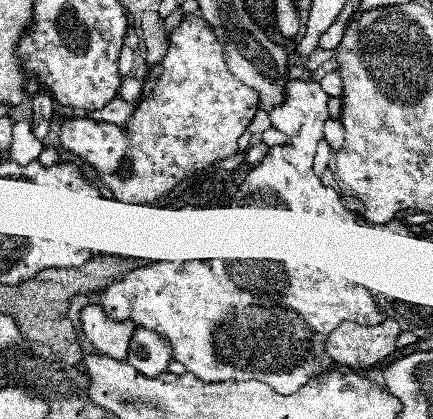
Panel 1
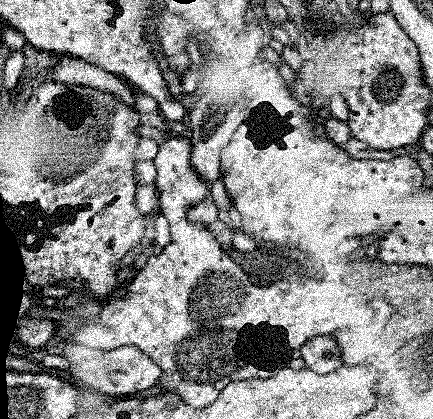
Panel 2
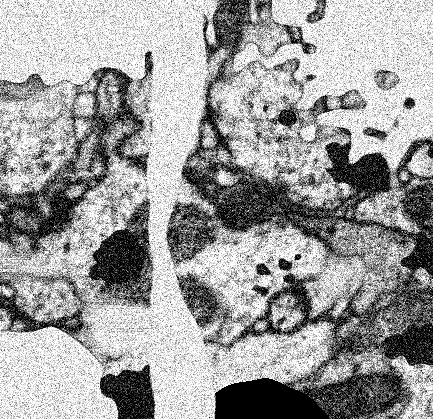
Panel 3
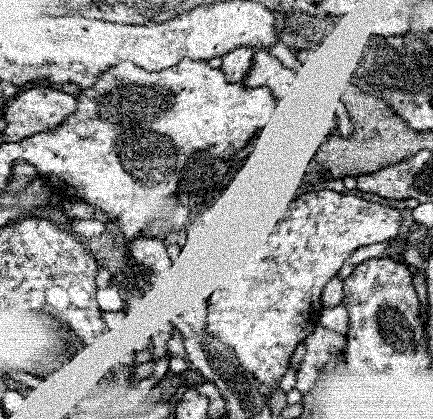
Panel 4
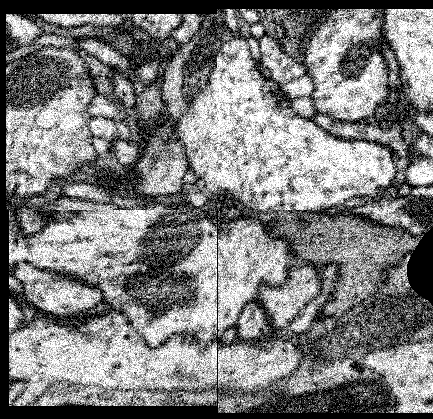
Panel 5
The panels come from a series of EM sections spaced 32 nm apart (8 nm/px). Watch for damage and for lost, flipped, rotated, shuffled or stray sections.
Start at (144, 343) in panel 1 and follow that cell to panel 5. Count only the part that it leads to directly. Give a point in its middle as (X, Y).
(252, 324)

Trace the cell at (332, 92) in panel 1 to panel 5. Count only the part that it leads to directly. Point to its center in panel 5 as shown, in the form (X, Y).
(102, 107)

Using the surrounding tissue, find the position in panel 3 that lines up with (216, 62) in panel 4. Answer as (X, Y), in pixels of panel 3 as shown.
(259, 327)

